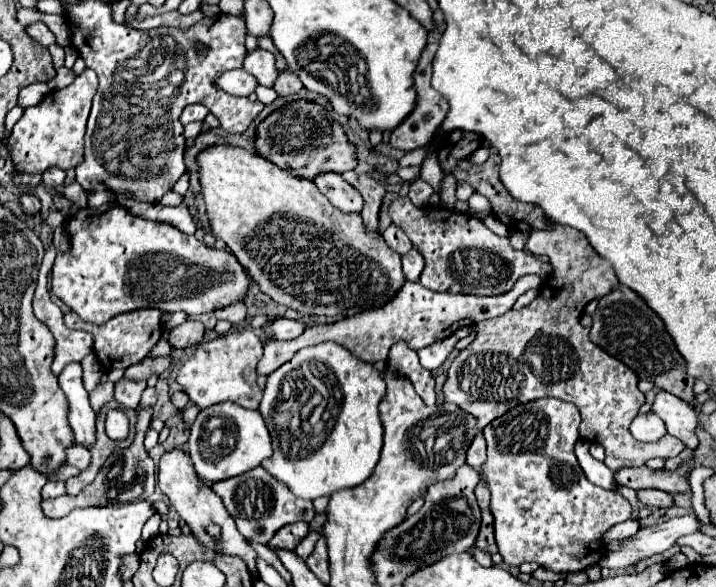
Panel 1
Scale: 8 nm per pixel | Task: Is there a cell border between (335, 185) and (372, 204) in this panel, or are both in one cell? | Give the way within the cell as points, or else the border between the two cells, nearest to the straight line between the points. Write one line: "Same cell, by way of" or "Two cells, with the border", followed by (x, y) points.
Two cells, with the border (342, 176), (364, 198), (364, 208), (360, 213)

